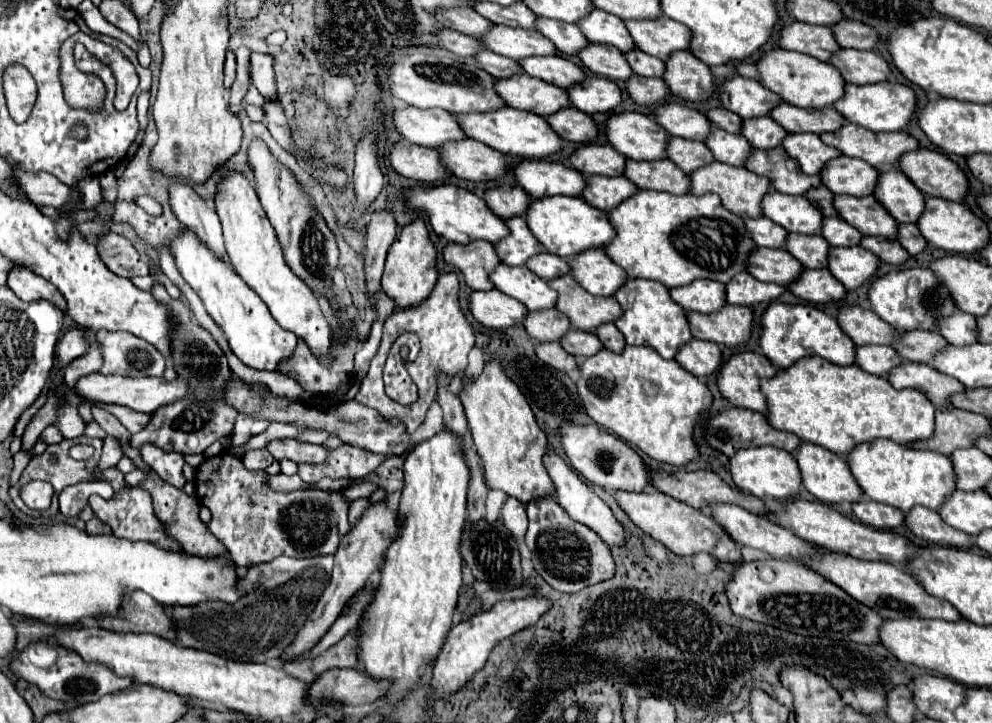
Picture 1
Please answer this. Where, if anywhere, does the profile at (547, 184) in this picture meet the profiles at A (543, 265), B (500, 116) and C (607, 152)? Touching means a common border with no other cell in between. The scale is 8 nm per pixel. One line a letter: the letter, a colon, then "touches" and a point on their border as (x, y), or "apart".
A: apart
B: touches (534, 158)
C: touches (577, 170)

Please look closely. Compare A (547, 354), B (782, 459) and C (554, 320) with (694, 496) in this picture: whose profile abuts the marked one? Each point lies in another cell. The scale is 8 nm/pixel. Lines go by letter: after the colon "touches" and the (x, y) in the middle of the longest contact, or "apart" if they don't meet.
A: apart
B: touches (749, 493)
C: apart

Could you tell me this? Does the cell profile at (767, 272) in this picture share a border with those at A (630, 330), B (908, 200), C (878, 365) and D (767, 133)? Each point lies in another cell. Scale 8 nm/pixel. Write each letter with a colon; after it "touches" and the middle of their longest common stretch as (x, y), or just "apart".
A: apart
B: apart
C: apart
D: apart

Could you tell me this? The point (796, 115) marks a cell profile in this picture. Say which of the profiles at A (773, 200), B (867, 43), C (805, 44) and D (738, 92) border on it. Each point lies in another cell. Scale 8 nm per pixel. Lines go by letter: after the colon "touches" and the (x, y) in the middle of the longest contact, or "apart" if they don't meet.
A: apart
B: apart
C: apart
D: touches (775, 107)

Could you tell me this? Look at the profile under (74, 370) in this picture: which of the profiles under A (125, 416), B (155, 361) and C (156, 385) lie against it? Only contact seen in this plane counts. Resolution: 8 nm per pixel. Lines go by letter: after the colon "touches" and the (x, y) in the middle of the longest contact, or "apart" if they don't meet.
A: apart
B: touches (101, 354)
C: touches (85, 375)

